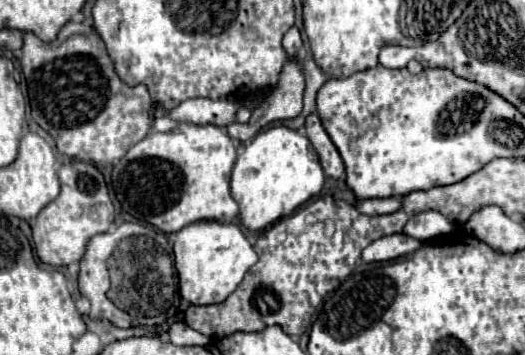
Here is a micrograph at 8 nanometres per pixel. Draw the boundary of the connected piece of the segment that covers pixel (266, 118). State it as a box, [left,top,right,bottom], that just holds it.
[227,58,305,142]

